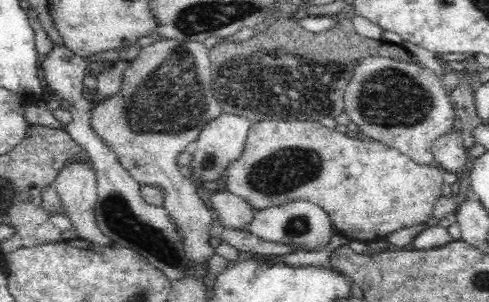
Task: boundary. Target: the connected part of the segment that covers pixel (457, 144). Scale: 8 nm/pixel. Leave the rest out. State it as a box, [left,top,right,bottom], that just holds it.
[431,130,469,174]

